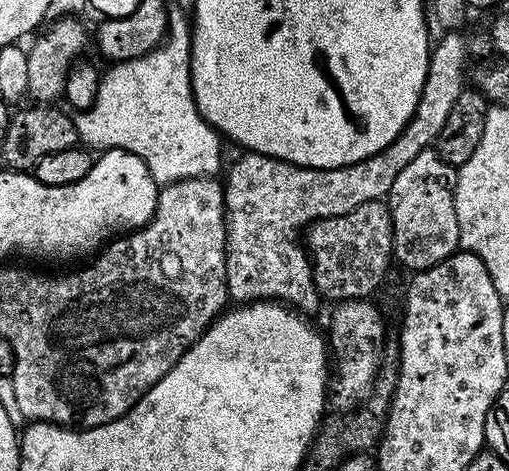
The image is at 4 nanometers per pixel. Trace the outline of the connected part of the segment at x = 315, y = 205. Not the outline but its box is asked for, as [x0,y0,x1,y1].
[223,31,467,315]

